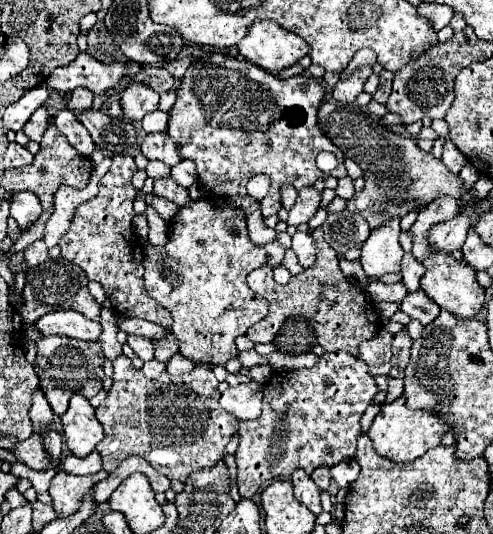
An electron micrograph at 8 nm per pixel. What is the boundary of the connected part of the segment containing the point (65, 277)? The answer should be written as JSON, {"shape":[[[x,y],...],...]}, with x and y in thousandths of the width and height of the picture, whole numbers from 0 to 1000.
{"shape":[[[97,483],[89,494],[61,502],[53,509],[53,536],[49,536],[49,573],[37,577],[41,596],[49,607],[69,607],[69,599],[77,599],[81,592],[110,584],[110,581],[154,581],[162,588],[170,588],[178,599],[203,599],[203,581],[207,573],[187,558],[183,543],[178,543],[178,521],[174,509],[146,494],[134,483]]]}

